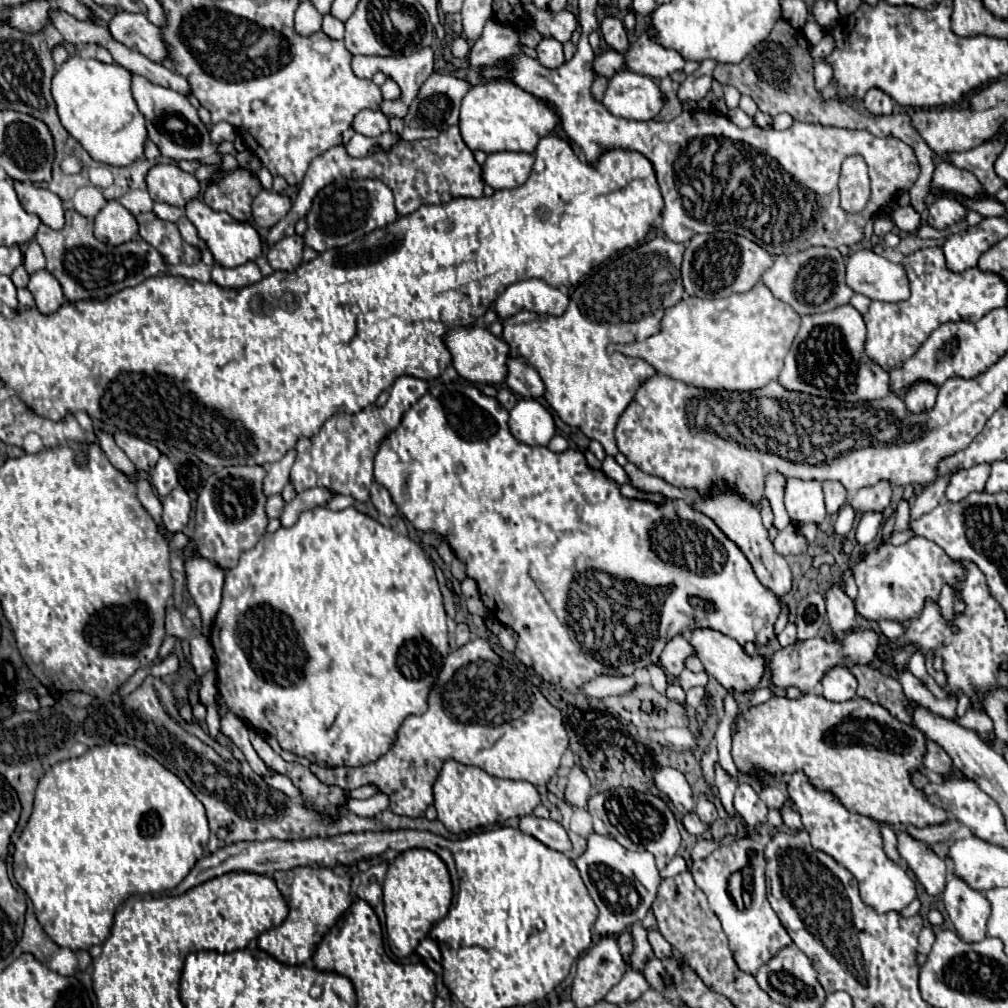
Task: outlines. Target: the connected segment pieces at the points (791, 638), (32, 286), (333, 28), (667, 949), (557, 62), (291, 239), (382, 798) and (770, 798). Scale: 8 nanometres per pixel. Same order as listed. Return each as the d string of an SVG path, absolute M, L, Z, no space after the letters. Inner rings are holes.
M787 623L784 630L780 632L778 641L782 646L788 646L788 644L794 644L797 640L797 627L794 623Z
M38 270L30 276L28 290L32 292L32 296L36 300L36 308L42 314L50 314L50 312L58 310L66 300L62 294L62 286L46 270Z
M330 12L324 16L322 30L324 30L330 38L336 38L336 40L342 40L342 36L344 36L344 24L342 24L338 18L334 18Z
M650 930L650 932L648 932L648 940L650 940L652 948L654 948L656 958L676 958L676 960L680 962L680 958L674 954L672 946L664 940L664 936L662 936L658 930Z
M542 38L540 44L536 46L536 54L538 54L540 64L546 68L558 68L564 64L562 44L554 38Z
M294 234L294 236L284 236L276 244L270 246L268 250L268 260L274 270L282 272L292 272L300 266L302 262L302 248L304 248L304 238Z
M378 792L378 796L372 796L368 800L346 800L346 804L340 808L340 810L350 810L358 816L376 816L378 812L386 810L388 808L388 796L384 792Z
M764 786L764 790L760 792L760 798L766 802L768 808L774 808L774 810L780 810L786 802L786 796L776 786Z

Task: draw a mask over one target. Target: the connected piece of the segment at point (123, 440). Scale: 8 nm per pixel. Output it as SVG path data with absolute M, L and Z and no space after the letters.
M116 432L114 440L140 472L148 474L160 458L160 452L156 446L152 446L152 444L140 440L138 436L132 436L128 432Z

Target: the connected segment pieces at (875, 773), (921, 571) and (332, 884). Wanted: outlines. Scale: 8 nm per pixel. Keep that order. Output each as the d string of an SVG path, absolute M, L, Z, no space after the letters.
M804 694L798 700L774 696L738 716L732 758L740 772L756 774L760 782L766 776L776 778L802 770L814 788L834 794L850 812L882 824L942 824L946 812L926 804L922 792L910 784L910 768L922 770L924 744L926 734L894 720L890 712L868 700L830 702L814 694Z
M916 536L902 546L884 544L880 548L872 548L868 556L856 564L854 580L858 584L856 610L860 616L874 622L902 622L922 612L922 600L926 600L926 596L938 600L942 584L954 586L954 580L962 580L962 566L950 560L938 544Z
M338 866L338 868L292 868L286 872L276 872L274 880L280 888L280 892L286 896L290 914L284 920L282 926L266 930L258 938L258 946L280 960L282 964L304 964L312 958L316 946L320 944L322 936L336 924L336 920L348 910L352 904L352 894L350 894L350 884L352 884L352 874L348 866Z

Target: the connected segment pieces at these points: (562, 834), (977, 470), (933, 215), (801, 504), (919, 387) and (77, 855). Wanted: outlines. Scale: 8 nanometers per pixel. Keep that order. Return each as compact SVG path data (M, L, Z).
M524 816L524 818L520 818L518 828L522 832L538 838L542 844L546 844L552 850L558 850L558 852L570 852L572 850L572 842L568 838L568 832L564 830L564 826L560 822L542 820L536 816Z
M976 464L968 470L960 470L960 472L952 474L950 484L946 488L946 498L950 502L960 502L970 492L982 492L988 476L990 476L990 466L988 464Z
M936 198L936 202L928 210L928 224L936 230L944 230L948 226L954 226L956 222L964 220L968 214L968 208L964 208L958 200L950 198Z
M788 478L784 488L784 504L792 522L816 522L826 518L822 484L818 480Z
M926 380L914 382L906 390L906 396L904 396L906 406L910 408L910 412L922 412L926 408L932 408L936 400L936 392L938 392L938 386L932 382L926 382Z
M104 744L104 746L94 746L80 758L72 760L70 764L56 764L54 768L46 770L42 780L38 782L38 792L34 800L34 812L20 834L18 842L14 844L14 878L16 882L24 888L24 892L30 896L34 904L34 912L38 916L38 922L44 926L44 932L60 946L60 948L70 948L70 950L88 950L92 946L102 946L106 938L110 936L112 922L114 922L114 912L116 908L132 894L164 894L166 890L176 888L192 870L192 866L202 858L204 846L208 842L208 820L202 802L190 792L190 788L168 768L164 768L156 758L142 754L138 748L128 746L128 744Z

